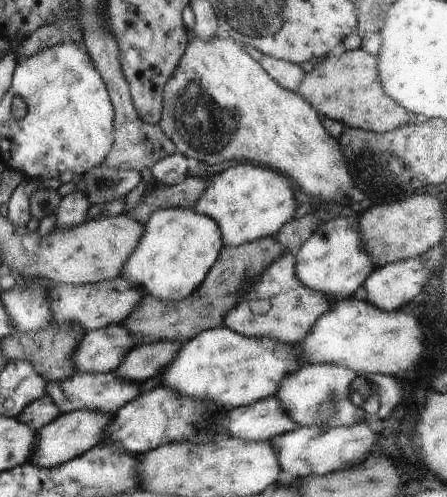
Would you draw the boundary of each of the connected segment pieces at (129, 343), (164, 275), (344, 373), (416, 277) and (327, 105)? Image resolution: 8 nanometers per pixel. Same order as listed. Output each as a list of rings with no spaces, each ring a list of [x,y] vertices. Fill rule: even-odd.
[[[123,323],[86,331],[74,350],[74,366],[78,373],[116,372],[133,348],[134,338]]]
[[[192,207],[156,210],[154,214],[150,214],[148,222],[145,222],[144,230],[146,232],[134,248],[134,254],[130,254],[126,266],[122,266],[122,276],[136,288],[140,288],[144,295],[154,296],[162,302],[176,302],[196,292],[213,268],[212,264],[216,264],[218,252],[222,252],[221,228],[210,216],[194,212]]]
[[[306,363],[298,372],[288,374],[282,384],[278,386],[278,394],[276,398],[284,404],[288,416],[300,424],[300,427],[310,426],[328,426],[348,427],[358,424],[358,408],[350,402],[350,386],[356,380],[354,370],[346,370],[342,366],[334,366],[330,364]],[[324,400],[332,400],[336,406],[336,414],[332,418],[328,418],[324,423]]]
[[[418,258],[394,262],[374,270],[363,286],[363,299],[380,310],[400,310],[402,304],[412,302],[426,282],[422,264]]]
[[[365,50],[344,52],[338,58],[328,57],[314,70],[306,73],[306,78],[302,80],[296,93],[302,94],[302,98],[306,98],[306,102],[310,102],[325,118],[338,120],[345,127],[350,126],[352,129],[363,129],[376,134],[390,132],[406,124],[408,114],[385,93],[376,72],[376,60],[376,56],[368,54]]]

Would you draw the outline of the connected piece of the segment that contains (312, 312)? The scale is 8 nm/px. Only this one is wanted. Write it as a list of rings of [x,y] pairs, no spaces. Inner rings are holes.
[[[283,252],[260,276],[254,278],[254,282],[250,282],[248,290],[238,300],[238,306],[226,314],[225,326],[250,338],[270,338],[274,342],[290,345],[302,342],[318,318],[326,314],[338,300],[316,290],[305,291],[302,282],[298,282],[297,271],[294,270],[296,265],[295,256]]]

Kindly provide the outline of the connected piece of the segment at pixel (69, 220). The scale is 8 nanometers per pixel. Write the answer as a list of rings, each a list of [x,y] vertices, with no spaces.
[[[75,190],[67,194],[61,198],[60,204],[54,210],[56,216],[55,228],[66,230],[66,228],[74,228],[74,226],[86,222],[89,207],[88,196],[82,190]]]

